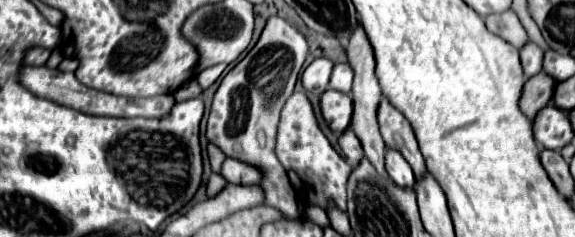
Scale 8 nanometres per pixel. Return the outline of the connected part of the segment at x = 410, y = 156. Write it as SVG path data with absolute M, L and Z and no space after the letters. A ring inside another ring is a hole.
M386 97L380 99L380 109L376 111L376 115L378 115L378 125L380 125L380 135L386 147L400 151L402 157L410 163L416 177L422 177L426 165L424 165L424 157L418 149L418 143L408 119Z

